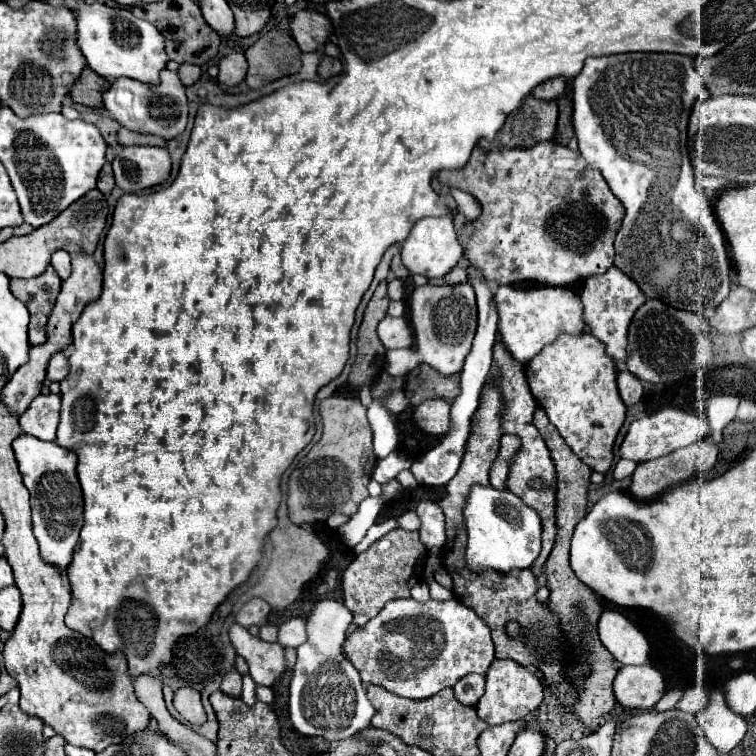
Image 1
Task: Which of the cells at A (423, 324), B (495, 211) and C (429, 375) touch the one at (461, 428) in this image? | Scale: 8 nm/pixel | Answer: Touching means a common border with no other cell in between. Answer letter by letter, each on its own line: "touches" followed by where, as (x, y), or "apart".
A: touches (476, 325)
B: touches (484, 280)
C: touches (457, 388)

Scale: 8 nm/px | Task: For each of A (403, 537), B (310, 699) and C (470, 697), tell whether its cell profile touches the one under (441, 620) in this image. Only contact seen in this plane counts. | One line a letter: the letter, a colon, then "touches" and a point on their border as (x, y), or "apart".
A: touches (382, 608)
B: touches (352, 663)
C: touches (466, 675)

